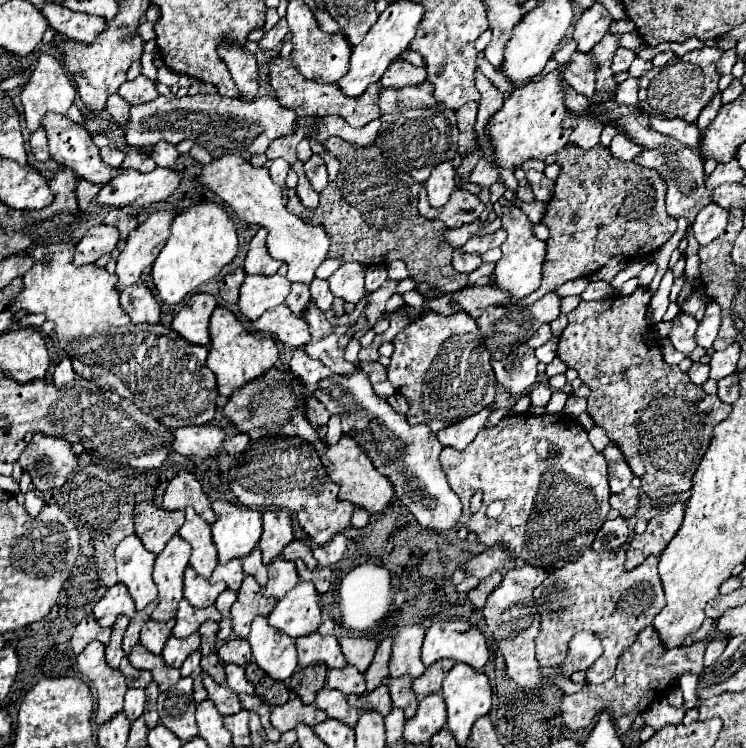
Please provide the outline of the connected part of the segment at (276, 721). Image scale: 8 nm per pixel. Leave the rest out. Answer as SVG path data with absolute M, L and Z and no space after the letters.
M291 696L285 704L275 706L271 712L271 724L279 732L287 732L287 730L295 728L295 724L299 724L299 722L315 726L317 722L323 722L325 718L327 718L325 712L321 712L315 704L303 704L295 696Z

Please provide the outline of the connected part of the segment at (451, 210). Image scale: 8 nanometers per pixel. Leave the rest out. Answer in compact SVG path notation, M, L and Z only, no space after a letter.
M421 188L419 192L419 212L421 216L433 220L441 220L445 222L447 228L457 228L465 222L473 222L479 218L479 214L485 210L485 204L473 196L469 190L461 190L457 188L455 192L452 193L449 202L441 208L433 208L429 206L429 200L425 196L425 188Z

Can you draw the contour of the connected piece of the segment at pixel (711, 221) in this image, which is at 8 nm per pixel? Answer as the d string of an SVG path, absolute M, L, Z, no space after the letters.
M711 202L697 214L691 230L697 238L697 242L703 246L703 244L709 244L711 240L715 240L725 230L725 224L727 224L727 210L721 208L719 204Z

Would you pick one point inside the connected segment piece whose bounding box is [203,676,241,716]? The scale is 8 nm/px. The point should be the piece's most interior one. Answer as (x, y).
(226, 700)

